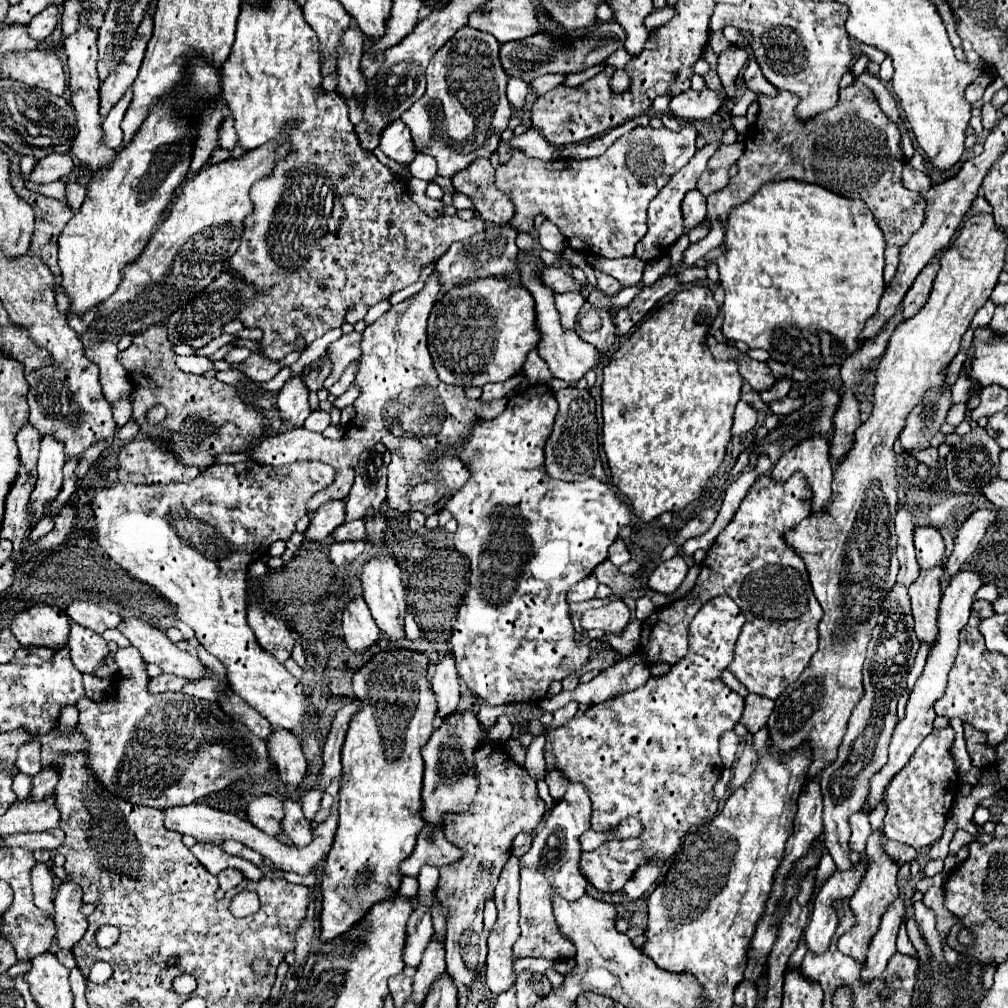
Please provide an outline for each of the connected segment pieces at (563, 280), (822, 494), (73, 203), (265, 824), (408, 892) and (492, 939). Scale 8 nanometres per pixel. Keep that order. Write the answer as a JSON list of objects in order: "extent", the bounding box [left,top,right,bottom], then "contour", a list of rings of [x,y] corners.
[{"extent":[544,268,588,296],"contour":[[[544,268],[544,282],[546,286],[552,286],[552,290],[572,290],[588,296],[588,282],[578,282],[560,268]]]},{"extent":[772,436,832,512],"contour":[[[822,436],[808,438],[800,442],[792,450],[780,456],[772,470],[774,480],[786,480],[794,472],[804,472],[808,484],[812,486],[812,512],[822,510],[830,498],[830,484],[832,484],[832,466],[830,466],[830,446],[828,440]]]},{"extent":[66,182,86,212],"contour":[[[78,182],[66,184],[66,202],[68,202],[68,206],[70,206],[74,212],[82,206],[84,194],[86,194],[86,188],[84,188],[82,184],[78,184]]]},{"extent":[248,796,284,836],"contour":[[[274,796],[254,798],[248,806],[248,820],[266,834],[280,836],[282,834],[282,824],[280,824],[282,818],[284,818],[282,802]]]},{"extent":[398,876,418,897],"contour":[[[404,876],[402,878],[400,888],[398,890],[399,894],[405,897],[413,897],[418,891],[418,881],[417,877]]]},{"extent":[484,856,520,1000],"contour":[[[510,856],[510,860],[506,862],[500,882],[496,886],[496,894],[494,894],[494,902],[498,908],[498,918],[494,928],[490,930],[488,936],[488,958],[486,958],[486,966],[484,966],[484,974],[486,974],[486,984],[488,990],[492,994],[492,1000],[496,1000],[502,992],[510,990],[510,986],[514,984],[514,954],[512,954],[512,946],[516,942],[516,938],[520,936],[520,928],[518,928],[518,904],[516,904],[516,890],[518,890],[518,874],[520,872],[520,858]]]}]

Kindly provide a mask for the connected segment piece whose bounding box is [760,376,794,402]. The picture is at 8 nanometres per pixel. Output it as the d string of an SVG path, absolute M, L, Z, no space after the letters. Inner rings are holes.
M782 376L782 378L778 378L778 380L774 382L774 386L772 386L770 390L760 392L760 396L762 396L764 402L772 402L772 398L784 398L784 396L788 396L792 384L794 384L794 382L792 382L790 376Z

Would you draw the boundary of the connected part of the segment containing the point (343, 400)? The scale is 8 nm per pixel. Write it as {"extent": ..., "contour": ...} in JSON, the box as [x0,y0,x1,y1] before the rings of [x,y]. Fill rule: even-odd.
{"extent":[334,384,360,408],"contour":[[[350,384],[350,388],[348,388],[340,398],[336,398],[334,406],[336,406],[336,408],[346,408],[346,406],[350,406],[358,396],[360,396],[360,386],[358,386],[358,384]]]}

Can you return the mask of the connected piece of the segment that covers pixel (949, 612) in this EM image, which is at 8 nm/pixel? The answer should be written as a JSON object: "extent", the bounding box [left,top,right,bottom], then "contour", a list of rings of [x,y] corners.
{"extent":[866,572,982,810],"contour":[[[958,572],[954,578],[952,578],[952,584],[944,590],[942,594],[942,602],[940,602],[940,608],[938,608],[938,638],[936,642],[932,644],[930,648],[930,654],[926,658],[926,666],[924,666],[924,672],[922,676],[916,680],[912,692],[910,692],[910,700],[906,704],[906,716],[898,722],[896,730],[894,730],[894,736],[892,736],[892,742],[888,746],[888,762],[884,764],[882,770],[878,770],[870,784],[868,784],[868,798],[866,798],[866,804],[868,804],[868,810],[874,810],[882,800],[884,800],[884,790],[888,786],[888,782],[908,764],[908,760],[912,758],[914,750],[922,744],[922,740],[934,730],[932,726],[932,720],[936,718],[936,712],[932,708],[932,704],[944,696],[944,690],[946,690],[946,682],[948,682],[948,672],[954,664],[954,658],[956,658],[956,650],[958,650],[958,634],[960,630],[966,626],[968,622],[968,616],[970,616],[970,608],[972,608],[972,602],[974,602],[974,594],[976,590],[982,586],[982,576],[976,574],[976,572]]]}

